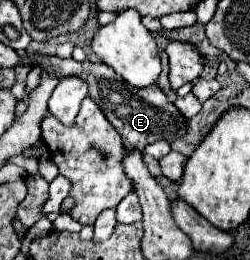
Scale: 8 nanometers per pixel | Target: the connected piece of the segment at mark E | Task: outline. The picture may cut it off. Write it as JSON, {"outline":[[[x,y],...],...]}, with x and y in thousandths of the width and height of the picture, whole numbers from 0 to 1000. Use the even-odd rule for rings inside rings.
{"outline":[[[156,215],[148,238],[172,246],[172,269],[220,277],[228,292],[324,292],[356,323],[356,369],[380,385],[380,400],[412,423],[428,462],[460,485],[460,500],[492,523],[492,554],[508,577],[580,577],[588,554],[628,546],[628,538],[668,538],[692,546],[708,531],[732,531],[756,462],[700,415],[692,392],[636,346],[636,331],[596,331],[596,338],[532,338],[516,331],[476,285],[452,277],[444,254],[420,254],[404,238],[300,238],[292,223],[244,231],[228,215]],[[484,354],[492,354],[492,392],[484,392]]]}

